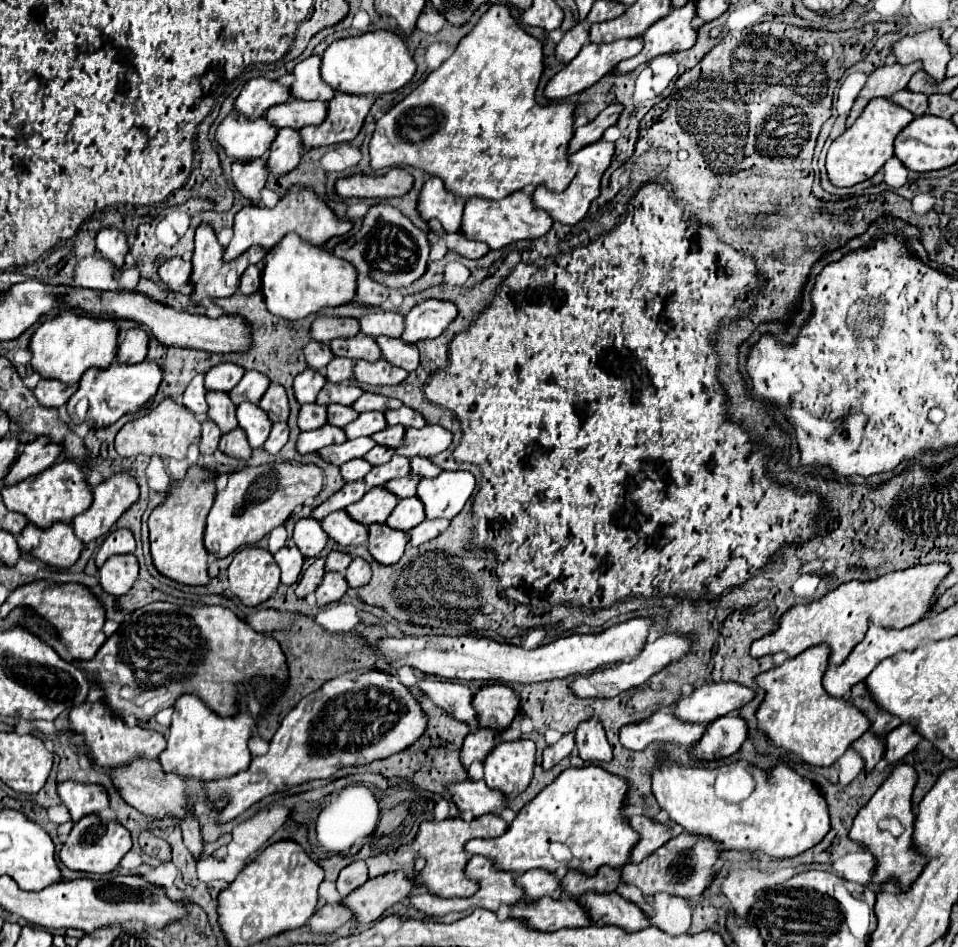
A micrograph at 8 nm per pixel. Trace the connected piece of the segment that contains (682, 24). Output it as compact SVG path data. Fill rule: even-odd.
M688 1L684 7L674 9L668 13L668 17L660 19L656 25L652 25L644 35L644 49L622 63L616 65L616 75L624 75L634 71L638 65L666 53L676 53L690 49L696 41L696 29L692 27L692 19L696 15L694 1Z

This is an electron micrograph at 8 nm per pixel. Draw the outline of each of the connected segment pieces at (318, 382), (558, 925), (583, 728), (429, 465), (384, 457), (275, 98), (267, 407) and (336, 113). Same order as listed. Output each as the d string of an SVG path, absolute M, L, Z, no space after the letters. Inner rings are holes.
M306 369L302 371L296 379L294 379L294 393L296 393L296 399L300 405L304 403L314 403L320 389L326 385L324 381L324 375L322 373L316 373L314 369Z
M542 897L536 903L526 903L524 899L520 899L512 905L512 917L526 919L528 925L538 931L558 931L564 927L592 925L592 921L584 917L584 909L576 905L576 899L568 897Z
M590 719L576 729L576 747L584 761L610 761L612 747L606 741L604 729L598 719Z
M412 457L410 467L412 473L418 473L422 477L436 477L442 471L442 467L438 467L430 457Z
M376 445L370 453L366 453L366 461L370 461L372 465L382 465L382 463L388 463L394 455L394 449L388 449L386 445Z
M256 77L246 81L240 95L234 101L234 111L244 115L246 119L262 117L268 107L284 103L290 97L288 87L278 85L266 77Z
M270 383L268 391L264 393L264 397L260 399L260 407L268 413L268 417L276 423L276 421L286 421L288 413L290 413L290 405L288 405L288 397L286 397L286 389L278 383Z
M334 95L328 101L326 119L320 125L308 125L300 129L302 145L312 149L320 145L352 141L358 135L372 103L372 95Z

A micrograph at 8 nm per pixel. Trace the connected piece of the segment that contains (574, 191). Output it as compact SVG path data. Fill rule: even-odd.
M602 139L592 143L592 145L582 147L576 153L572 153L568 159L570 159L572 165L578 165L578 173L574 175L572 183L562 193L550 193L546 187L536 187L536 191L532 195L532 203L538 209L544 209L546 213L550 213L550 217L554 221L560 221L564 225L578 223L580 219L586 217L586 211L588 211L592 199L596 199L598 193L600 193L600 177L606 171L606 167L610 165L612 153L614 153L614 143L608 143L608 141L602 141Z

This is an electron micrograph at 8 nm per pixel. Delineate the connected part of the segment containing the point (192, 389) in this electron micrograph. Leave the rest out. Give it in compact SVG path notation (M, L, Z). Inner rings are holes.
M198 373L190 381L190 385L186 387L186 391L182 395L182 403L184 403L184 407L188 407L198 417L206 415L208 403L206 403L206 389L204 389L204 373Z

